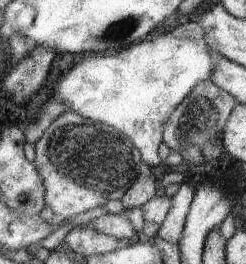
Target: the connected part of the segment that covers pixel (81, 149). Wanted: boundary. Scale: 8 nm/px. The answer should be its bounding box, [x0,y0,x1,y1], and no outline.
[35,112,143,220]

